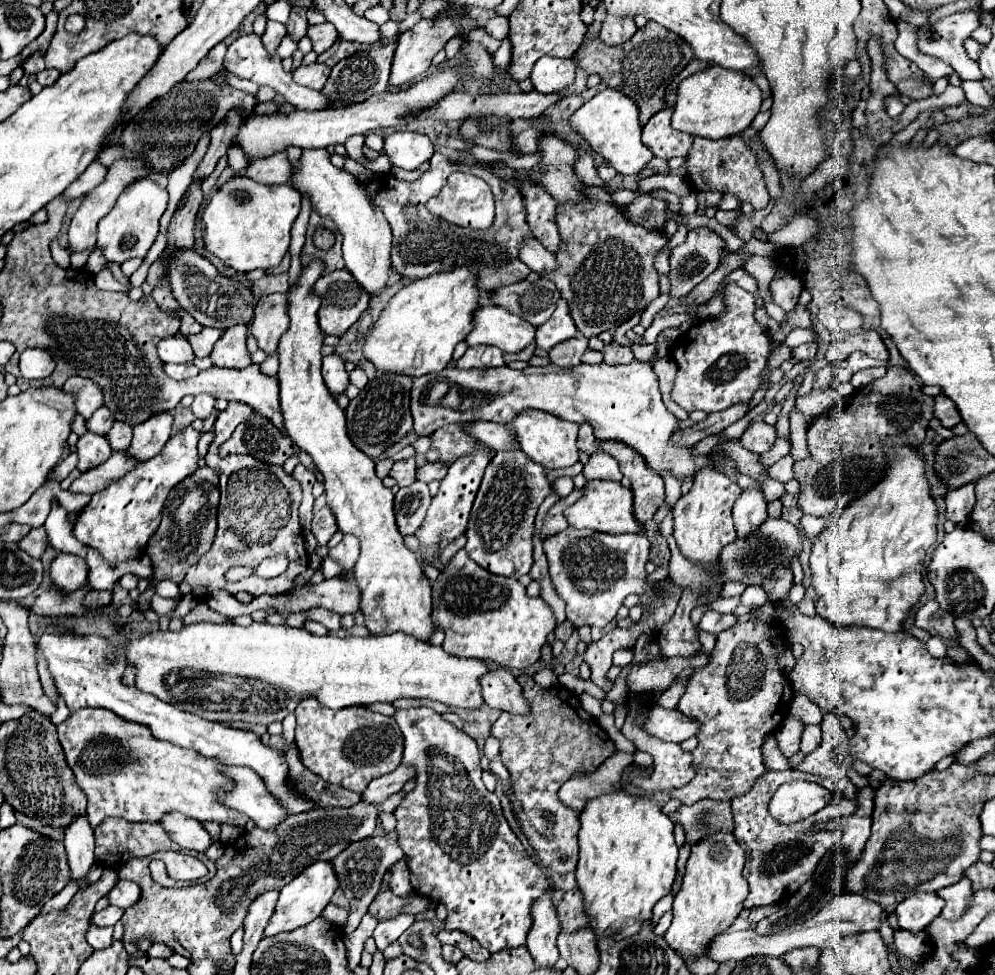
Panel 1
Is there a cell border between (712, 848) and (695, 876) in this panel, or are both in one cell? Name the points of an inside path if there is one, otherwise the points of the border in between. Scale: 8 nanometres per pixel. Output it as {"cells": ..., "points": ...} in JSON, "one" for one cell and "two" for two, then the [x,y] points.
{"cells":"one","points":[[705,848]]}

